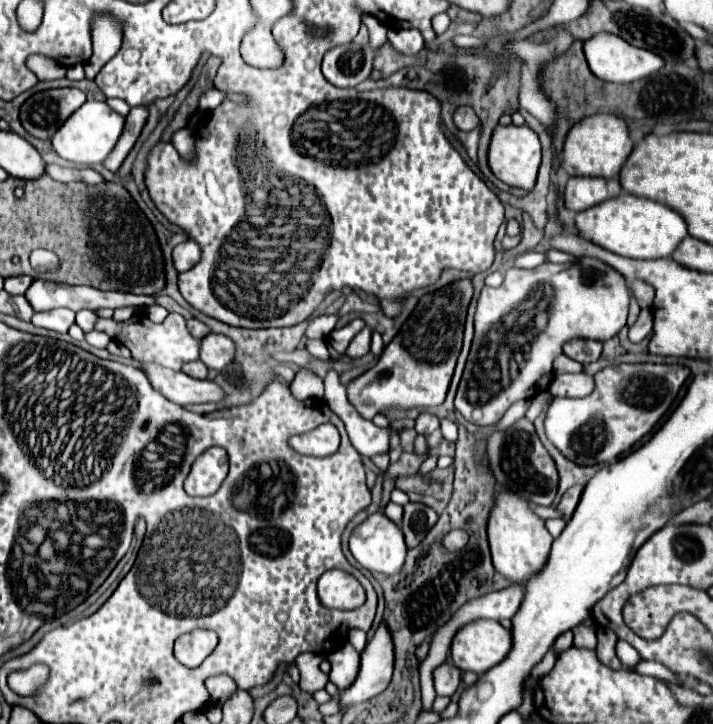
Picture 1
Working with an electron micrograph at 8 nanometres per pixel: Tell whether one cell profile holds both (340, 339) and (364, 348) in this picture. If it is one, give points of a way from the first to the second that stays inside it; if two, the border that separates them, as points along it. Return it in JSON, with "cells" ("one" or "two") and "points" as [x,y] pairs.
{"cells":"two","points":[[344,356],[346,350],[348,349],[348,346],[350,345],[350,342],[354,339],[354,336],[356,336],[356,334],[359,334],[367,325]]}

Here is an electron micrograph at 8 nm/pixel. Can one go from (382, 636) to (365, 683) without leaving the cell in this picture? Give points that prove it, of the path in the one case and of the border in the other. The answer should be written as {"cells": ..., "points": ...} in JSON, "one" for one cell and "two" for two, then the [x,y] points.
{"cells":"one","points":[[376,660]]}

